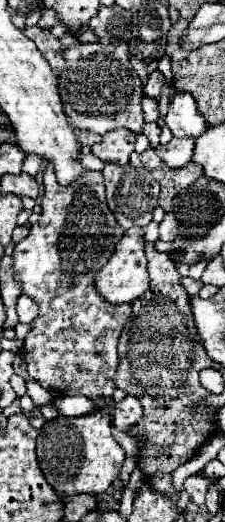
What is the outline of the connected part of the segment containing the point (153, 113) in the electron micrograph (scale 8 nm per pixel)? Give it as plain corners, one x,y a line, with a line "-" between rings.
148,96
142,98
142,110
144,110
144,120
146,122
156,122
159,118
159,103

